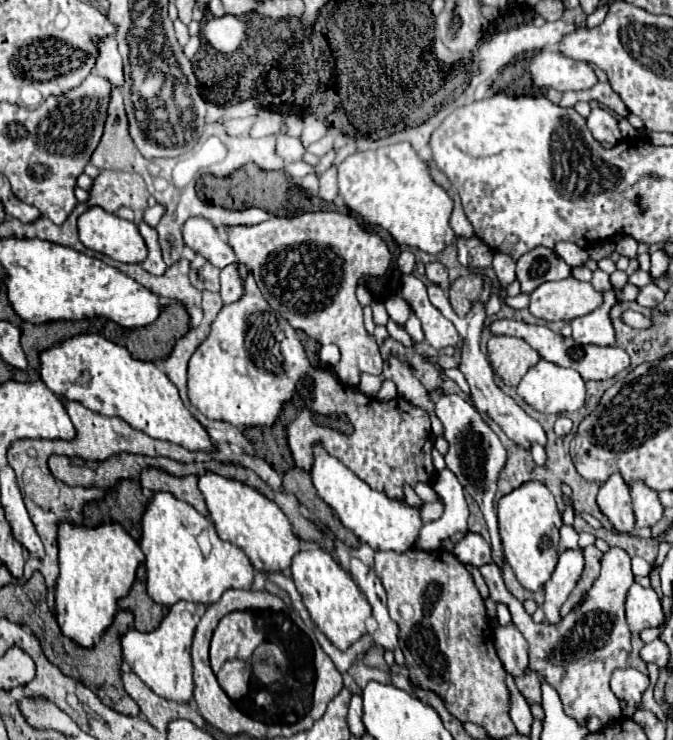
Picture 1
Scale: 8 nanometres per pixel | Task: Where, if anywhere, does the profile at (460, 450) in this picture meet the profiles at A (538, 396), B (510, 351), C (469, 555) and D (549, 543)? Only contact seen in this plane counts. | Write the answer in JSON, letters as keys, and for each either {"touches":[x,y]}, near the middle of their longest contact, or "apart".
{"A":"apart","B":"apart","C":{"touches":[490,551]},"D":{"touches":[500,536]}}

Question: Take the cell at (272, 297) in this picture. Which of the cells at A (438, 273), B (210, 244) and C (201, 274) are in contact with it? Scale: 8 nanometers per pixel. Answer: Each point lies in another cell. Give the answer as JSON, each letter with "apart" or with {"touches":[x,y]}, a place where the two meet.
{"A":"apart","B":{"touches":[236,253]},"C":"apart"}

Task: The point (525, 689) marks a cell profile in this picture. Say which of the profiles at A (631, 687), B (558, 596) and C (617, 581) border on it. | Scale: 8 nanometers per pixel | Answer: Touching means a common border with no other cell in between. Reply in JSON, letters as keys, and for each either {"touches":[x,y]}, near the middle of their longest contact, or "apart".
{"A":"apart","B":"apart","C":{"touches":[535,673]}}

